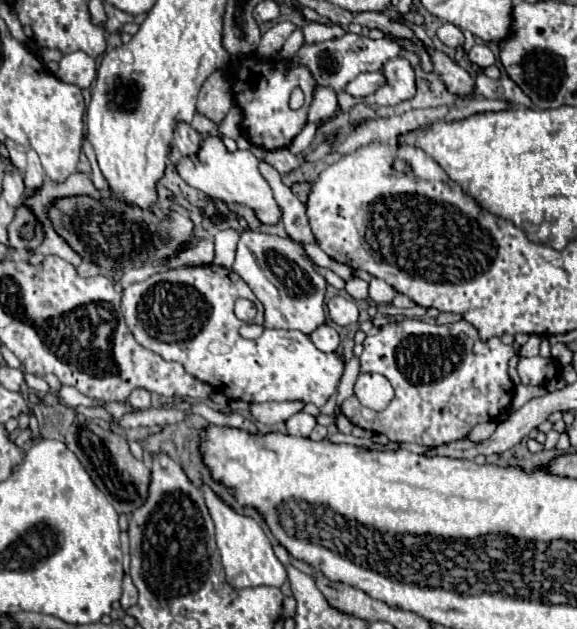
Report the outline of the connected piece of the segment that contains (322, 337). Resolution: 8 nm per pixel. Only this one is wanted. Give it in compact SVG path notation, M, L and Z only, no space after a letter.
M320 326L318 330L314 330L310 334L310 340L314 342L314 346L322 352L336 352L338 344L340 344L340 338L338 338L338 332L332 328L332 326Z

